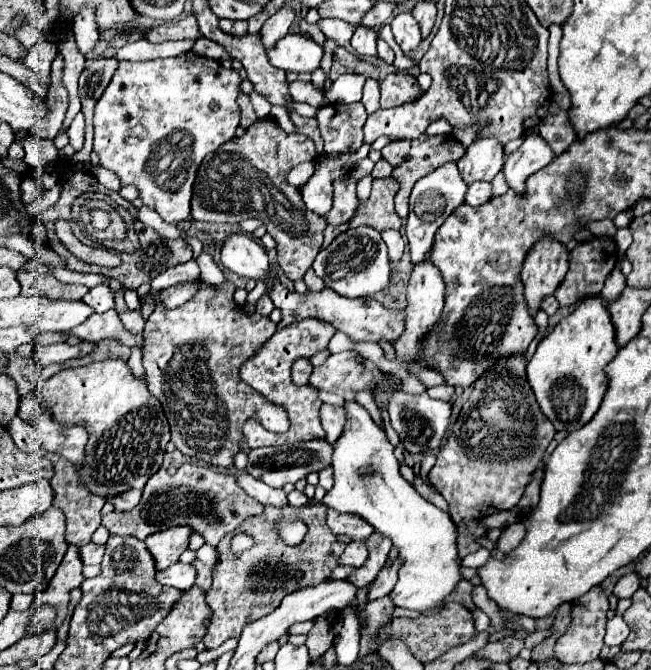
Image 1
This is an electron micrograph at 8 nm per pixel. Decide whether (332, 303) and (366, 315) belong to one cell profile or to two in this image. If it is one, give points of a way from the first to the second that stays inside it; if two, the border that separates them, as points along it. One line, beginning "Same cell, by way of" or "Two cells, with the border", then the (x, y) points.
Same cell, by way of (349, 311)

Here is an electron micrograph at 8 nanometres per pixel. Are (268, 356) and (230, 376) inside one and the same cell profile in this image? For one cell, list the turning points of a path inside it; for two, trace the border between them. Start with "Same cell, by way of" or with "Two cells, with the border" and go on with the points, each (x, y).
Two cells, with the border (258, 393), (253, 391), (253, 388), (241, 379), (240, 370), (244, 366), (245, 361), (256, 356), (260, 348), (277, 330)

